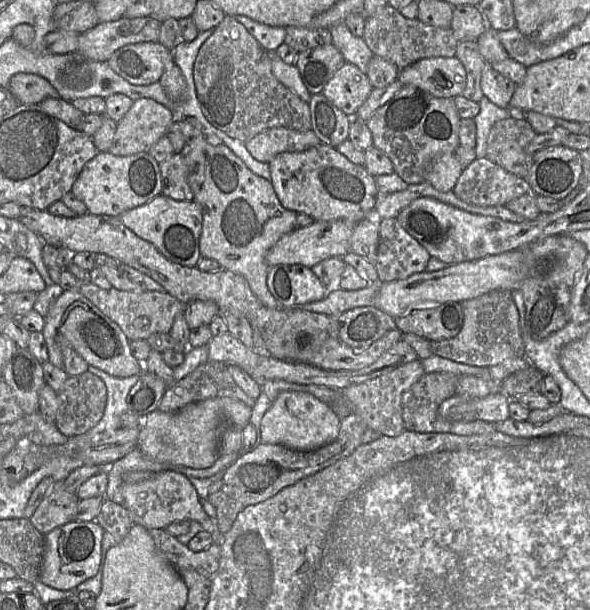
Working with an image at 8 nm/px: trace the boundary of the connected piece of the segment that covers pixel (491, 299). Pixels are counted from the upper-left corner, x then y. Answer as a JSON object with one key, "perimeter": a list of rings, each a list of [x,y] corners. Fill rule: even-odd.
{"perimeter":[[[493,290],[463,301],[461,306],[464,320],[460,332],[453,338],[431,342],[434,355],[478,367],[492,367],[507,359],[525,357],[525,344],[513,291]]]}

